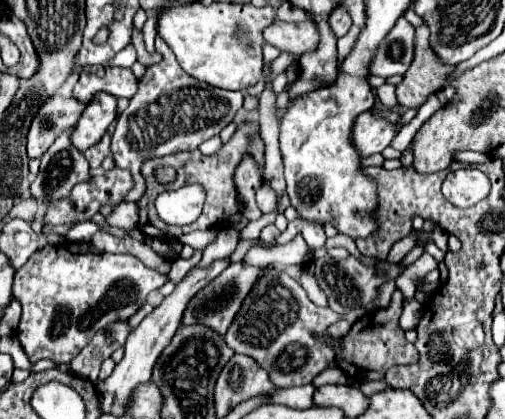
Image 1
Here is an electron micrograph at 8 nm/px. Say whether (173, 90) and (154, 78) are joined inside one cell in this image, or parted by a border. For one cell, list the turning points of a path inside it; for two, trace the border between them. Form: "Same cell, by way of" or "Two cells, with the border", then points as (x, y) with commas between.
Same cell, by way of (163, 86)

